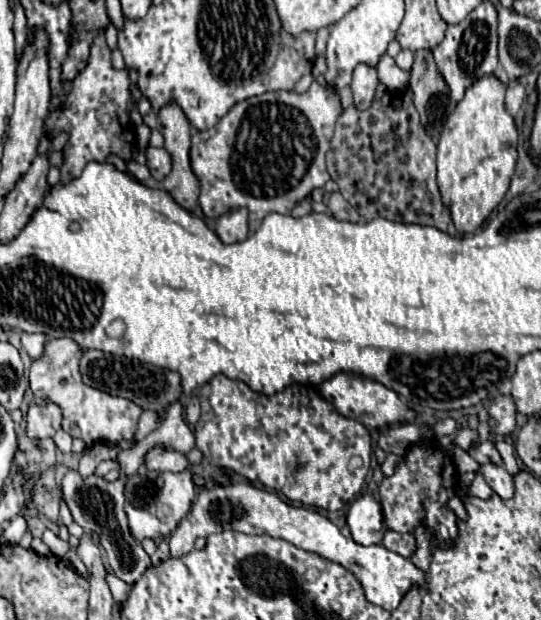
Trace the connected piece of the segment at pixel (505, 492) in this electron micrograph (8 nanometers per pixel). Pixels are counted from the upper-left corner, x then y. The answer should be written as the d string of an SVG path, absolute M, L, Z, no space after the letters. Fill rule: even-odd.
M481 466L479 472L485 476L487 484L493 488L493 492L503 498L503 500L511 500L515 494L515 484L513 484L513 476L501 468L501 466Z

